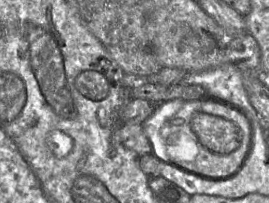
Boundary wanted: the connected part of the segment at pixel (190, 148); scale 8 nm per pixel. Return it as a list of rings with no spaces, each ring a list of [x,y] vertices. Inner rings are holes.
[[[201,98],[199,100],[184,101],[182,108],[162,125],[160,136],[168,156],[166,163],[173,164],[186,172],[196,172],[201,176],[221,178],[231,173],[239,164],[246,150],[249,131],[247,122],[241,114],[209,99]],[[196,113],[220,116],[233,122],[242,131],[241,145],[228,154],[213,153],[205,149],[191,130],[191,118]]]

